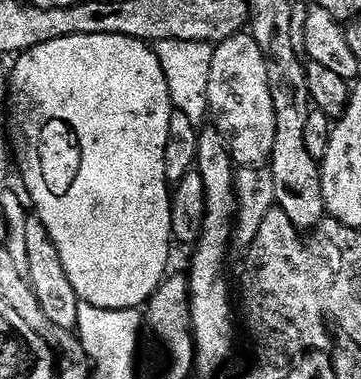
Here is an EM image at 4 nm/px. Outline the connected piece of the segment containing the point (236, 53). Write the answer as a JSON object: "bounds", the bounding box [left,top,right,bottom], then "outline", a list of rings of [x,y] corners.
{"bounds":[207,32,275,168],"outline":[[[242,32],[216,43],[207,96],[212,125],[227,139],[234,163],[241,168],[268,163],[275,148],[275,104],[271,104],[271,88],[267,88],[267,60],[263,60],[263,52],[259,52],[259,44],[255,44],[252,33]]]}

